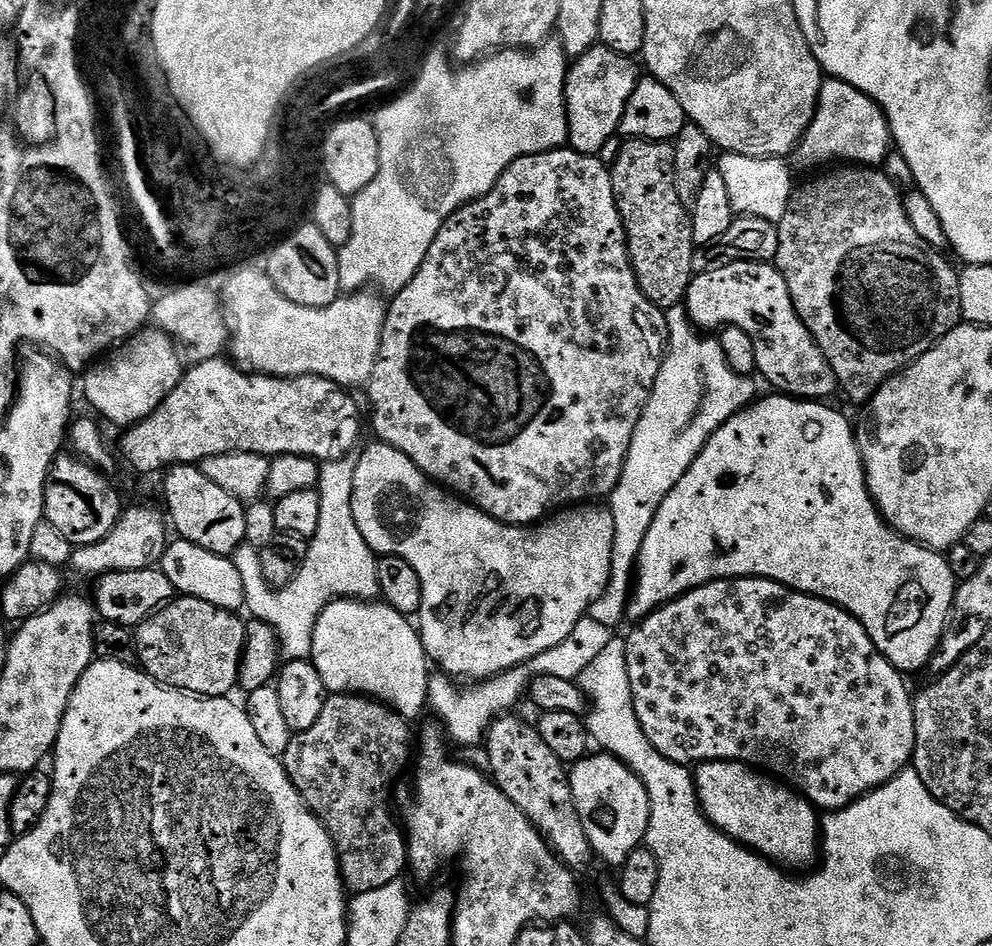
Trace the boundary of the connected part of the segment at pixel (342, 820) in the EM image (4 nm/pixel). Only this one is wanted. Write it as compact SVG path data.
M359 694L351 695L329 695L322 706L322 714L318 714L318 722L310 726L310 730L298 732L293 735L290 746L286 746L282 763L290 782L298 790L298 794L306 802L306 806L322 822L322 826L330 834L332 844L336 848L336 857L340 860L340 877L344 880L344 887L349 893L365 892L366 890L378 890L390 882L401 879L408 868L408 841L403 827L396 825L392 817L392 808L388 803L392 800L392 783L400 776L404 763L411 761L414 756L414 732L411 732L409 721L405 720L395 708L375 699Z

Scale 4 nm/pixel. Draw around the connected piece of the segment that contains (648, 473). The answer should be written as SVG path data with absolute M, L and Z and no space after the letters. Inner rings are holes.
M677 306L675 308L667 309L666 315L668 317L668 347L664 353L664 361L658 370L658 378L652 387L652 393L648 399L648 404L644 408L642 418L638 422L638 426L634 430L634 438L630 442L630 450L626 458L626 466L622 470L622 478L618 482L618 486L612 491L610 499L607 501L606 506L614 514L614 550L612 551L612 571L613 573L620 574L620 572L631 573L635 569L636 562L640 558L640 551L642 550L642 542L646 542L646 534L650 534L650 526L654 522L654 514L658 514L658 506L666 498L666 494L670 494L670 490L674 490L674 486L678 486L680 479L686 474L686 470L690 470L690 466L698 458L700 451L706 446L706 442L711 436L716 433L719 428L728 421L731 416L741 412L749 404L757 399L755 379L747 376L740 376L734 369L726 362L726 354L722 354L722 346L719 339L710 337L711 335L705 334L703 331L698 330L696 324L693 323L691 317L688 316L687 307Z

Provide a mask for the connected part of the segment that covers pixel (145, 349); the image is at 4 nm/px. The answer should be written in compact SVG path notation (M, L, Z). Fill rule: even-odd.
M148 326L137 332L135 336L129 336L123 344L119 345L115 350L109 351L103 359L93 363L83 373L84 396L88 399L89 406L94 411L101 412L110 423L131 426L137 424L139 420L146 419L171 394L181 375L182 356L178 351L176 341L167 333L161 332L159 328Z

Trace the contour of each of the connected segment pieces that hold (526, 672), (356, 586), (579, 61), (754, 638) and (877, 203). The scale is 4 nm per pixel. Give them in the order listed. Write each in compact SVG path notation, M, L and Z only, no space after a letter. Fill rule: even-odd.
M530 660L527 664L520 664L508 672L499 672L497 676L490 676L483 682L473 683L472 688L459 688L457 681L447 674L436 674L428 681L428 704L440 717L439 723L446 729L447 735L452 736L460 744L476 744L485 739L489 726L498 716L513 711L512 708L520 699L525 699L531 689L533 680L541 675L541 661Z
M345 458L342 460L325 460L320 464L320 483L318 491L322 502L322 519L318 522L318 530L310 537L308 553L296 576L284 587L271 587L263 576L260 565L260 553L250 543L243 543L240 549L234 553L234 559L238 566L238 574L242 574L242 586L244 587L244 608L247 615L253 620L261 620L271 626L278 639L280 650L285 661L307 660L312 654L314 642L315 624L319 615L326 610L328 604L336 600L366 600L380 596L378 586L378 570L376 569L377 553L362 538L362 530L358 530L358 522L354 522L354 470L356 460Z
M603 46L591 48L586 54L571 61L564 97L568 111L568 144L575 152L587 156L603 153L608 139L619 133L622 114L626 114L626 102L634 94L638 79L637 61Z
M759 578L712 580L708 584L703 584L686 594L682 594L677 600L672 600L669 604L663 604L661 608L656 609L645 620L639 621L633 628L636 629L629 636L626 636L626 670L630 673L630 690L634 698L634 710L638 714L638 722L642 726L642 730L646 730L646 738L650 738L654 750L658 750L658 754L670 758L670 762L685 766L699 766L711 760L737 760L739 764L750 764L757 770L763 770L765 773L787 782L795 791L805 796L812 805L820 810L835 810L850 806L854 801L860 799L861 796L866 795L868 792L873 792L875 788L881 788L886 782L890 782L898 773L903 772L905 768L911 765L912 751L916 741L914 710L912 709L914 696L911 691L908 693L908 688L904 685L905 677L881 654L878 646L874 646L870 634L866 634L866 630L862 625L845 608L840 608L837 604L830 603L829 600L825 600L822 596L812 596L809 592L796 592L776 580L761 580Z
M840 166L837 168L840 168L837 172L832 172L829 176L820 176L817 180L802 185L801 188L799 185L793 191L786 214L778 221L780 241L774 263L786 278L790 298L802 322L808 327L810 334L816 339L817 346L828 359L828 365L834 370L839 391L841 393L844 391L857 406L863 406L891 376L895 376L900 369L908 367L919 356L929 352L943 336L950 334L950 330L954 330L962 323L964 311L960 297L960 272L952 269L951 262L944 257L945 253L941 249L930 247L918 234L918 230L914 230L904 209L904 196L901 189L890 180L888 175L872 166Z

